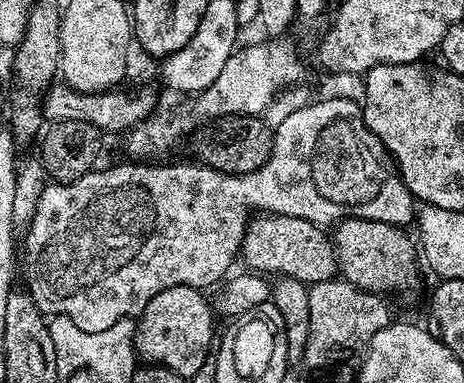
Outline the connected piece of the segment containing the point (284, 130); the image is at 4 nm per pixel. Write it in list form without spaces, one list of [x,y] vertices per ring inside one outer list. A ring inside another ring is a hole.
[[[345,97],[323,98],[319,101],[316,99],[314,102],[305,105],[303,109],[290,114],[289,118],[274,129],[274,134],[273,154],[269,154],[269,160],[265,162],[265,166],[240,176],[227,176],[212,168],[204,168],[202,163],[199,162],[190,162],[191,164],[126,162],[127,164],[119,164],[116,168],[101,169],[102,167],[100,167],[98,170],[86,172],[84,176],[77,178],[71,184],[48,183],[44,187],[37,204],[37,214],[33,214],[30,224],[26,225],[25,228],[25,232],[27,232],[28,284],[26,284],[26,287],[29,289],[33,300],[37,302],[37,306],[48,317],[67,316],[73,322],[77,322],[77,326],[81,326],[81,330],[100,332],[101,330],[109,330],[109,326],[113,326],[113,322],[138,318],[145,310],[145,306],[149,306],[151,299],[157,294],[161,294],[161,290],[169,290],[169,286],[184,284],[200,290],[207,290],[210,284],[216,283],[215,285],[218,285],[232,271],[232,269],[230,270],[231,263],[240,259],[243,235],[247,232],[248,223],[254,212],[272,216],[288,216],[289,218],[305,218],[320,226],[334,226],[340,220],[348,218],[352,220],[376,220],[386,224],[407,226],[410,220],[412,223],[416,219],[417,201],[405,186],[402,176],[399,175],[399,166],[392,158],[391,153],[387,151],[387,147],[365,126],[363,110],[358,99],[347,99]]]

